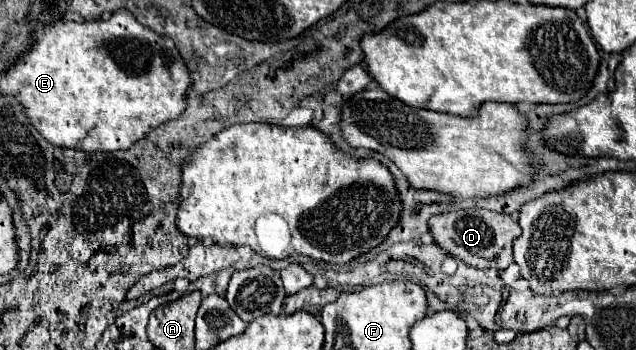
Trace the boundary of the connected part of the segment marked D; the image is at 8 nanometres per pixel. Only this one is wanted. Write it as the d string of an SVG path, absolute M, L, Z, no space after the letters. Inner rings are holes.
M463 209L435 215L429 219L429 231L433 235L433 241L451 257L471 267L493 267L497 271L503 271L513 263L513 241L521 235L521 229L515 219L489 209Z

